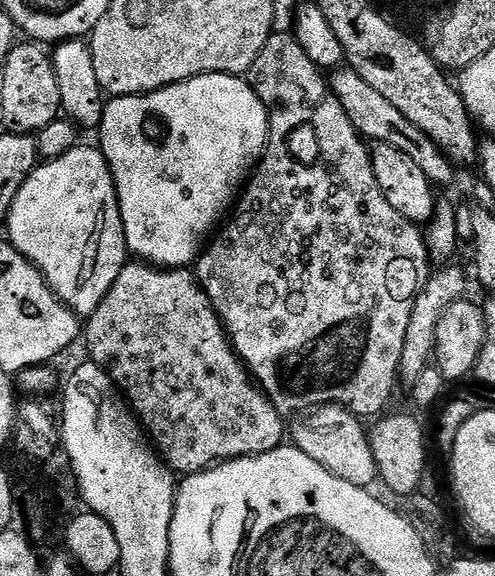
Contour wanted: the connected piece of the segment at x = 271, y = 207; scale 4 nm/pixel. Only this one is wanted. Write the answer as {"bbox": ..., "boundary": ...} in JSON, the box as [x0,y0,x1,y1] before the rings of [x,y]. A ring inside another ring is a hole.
{"bbox":[194,32,430,419],"boundary":[[[273,32],[248,72],[249,85],[269,108],[268,147],[231,214],[232,222],[228,226],[225,224],[215,234],[216,242],[209,249],[207,246],[201,252],[195,262],[194,272],[197,281],[204,289],[204,294],[216,308],[216,313],[220,316],[220,322],[224,325],[224,332],[228,334],[232,348],[244,362],[244,367],[248,370],[252,380],[272,400],[274,407],[281,415],[289,415],[288,413],[300,415],[313,407],[322,405],[342,405],[358,418],[376,419],[385,412],[383,409],[391,403],[392,396],[396,393],[396,381],[398,382],[400,377],[402,343],[406,341],[406,327],[410,327],[412,300],[418,292],[422,279],[427,278],[430,273],[430,270],[428,271],[428,265],[430,266],[428,245],[424,241],[424,233],[413,222],[408,221],[390,207],[390,203],[386,201],[386,197],[379,189],[378,179],[375,178],[369,146],[363,141],[350,117],[333,94],[325,76],[322,76],[324,75],[320,67],[306,55],[291,32]],[[300,124],[310,127],[316,135],[319,161],[312,165],[304,165],[292,158],[287,143],[290,129],[296,129]]]}

